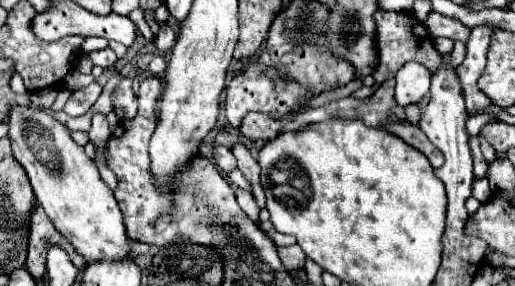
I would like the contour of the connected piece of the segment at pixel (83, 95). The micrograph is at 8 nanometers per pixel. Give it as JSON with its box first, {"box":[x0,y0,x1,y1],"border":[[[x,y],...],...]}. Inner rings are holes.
{"box":[64,81,102,117],"border":[[[96,81],[90,83],[90,85],[84,87],[84,89],[72,91],[72,95],[70,95],[70,99],[68,99],[64,111],[66,111],[68,115],[72,115],[72,117],[84,115],[84,113],[88,113],[90,107],[96,103],[96,99],[100,97],[100,93],[102,93],[102,85],[98,85]]]}

